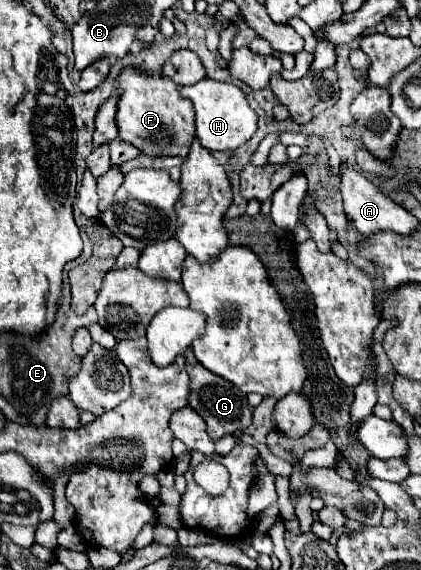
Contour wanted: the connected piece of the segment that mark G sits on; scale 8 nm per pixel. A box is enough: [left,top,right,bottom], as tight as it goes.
[186,348,252,440]

